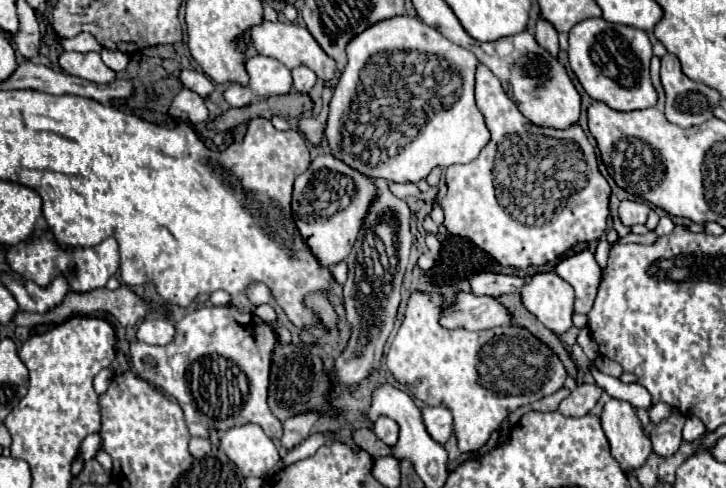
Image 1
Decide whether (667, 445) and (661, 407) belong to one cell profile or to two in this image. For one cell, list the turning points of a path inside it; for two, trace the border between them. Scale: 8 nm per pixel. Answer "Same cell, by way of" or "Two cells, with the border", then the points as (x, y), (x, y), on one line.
Two cells, with the border (655, 425), (662, 422), (662, 420), (669, 418), (671, 415), (675, 413), (675, 411)

